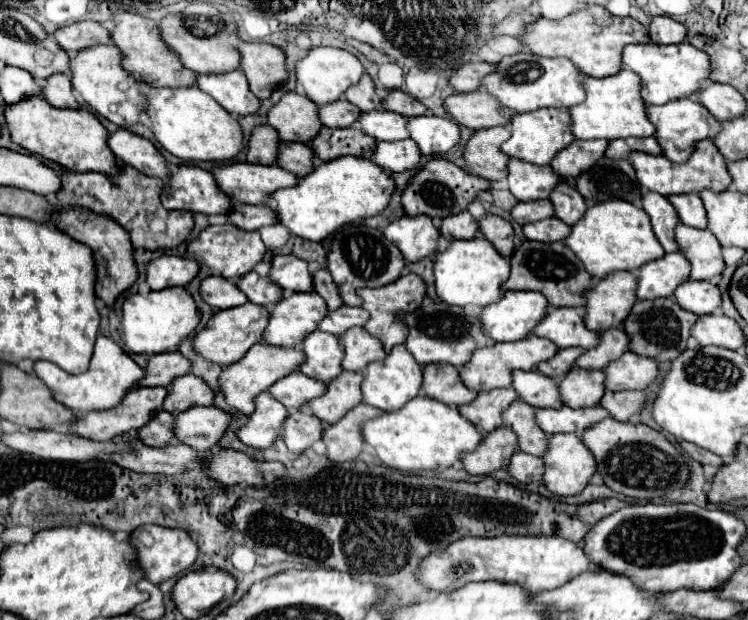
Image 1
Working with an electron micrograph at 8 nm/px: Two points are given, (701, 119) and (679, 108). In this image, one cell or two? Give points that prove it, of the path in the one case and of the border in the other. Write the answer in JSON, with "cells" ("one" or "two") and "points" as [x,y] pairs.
{"cells":"one","points":[[690,112]]}

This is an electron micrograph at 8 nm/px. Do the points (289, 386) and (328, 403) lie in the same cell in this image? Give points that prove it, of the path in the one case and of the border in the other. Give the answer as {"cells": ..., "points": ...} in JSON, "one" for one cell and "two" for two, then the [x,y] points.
{"cells":"two","points":[[304,409],[308,401],[316,399],[316,397],[320,397],[320,395],[323,395],[325,393],[327,384]]}

